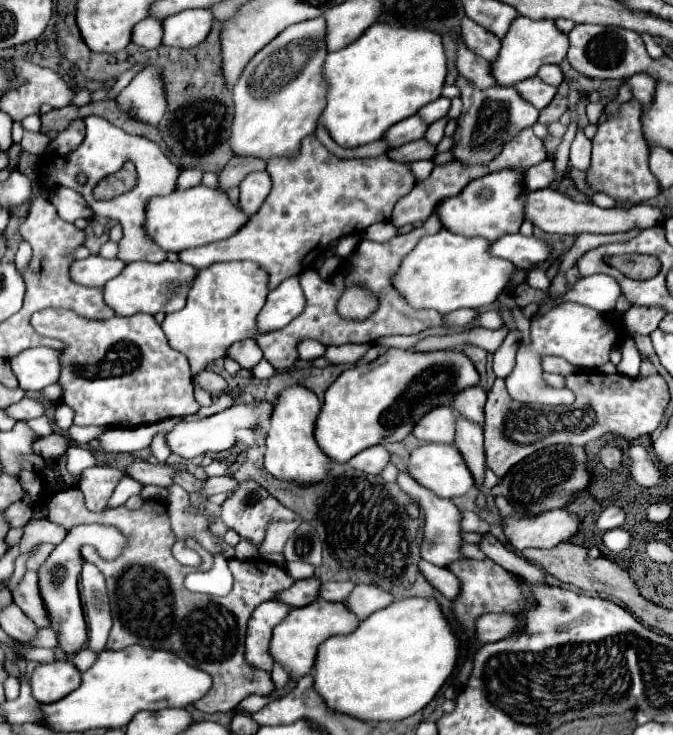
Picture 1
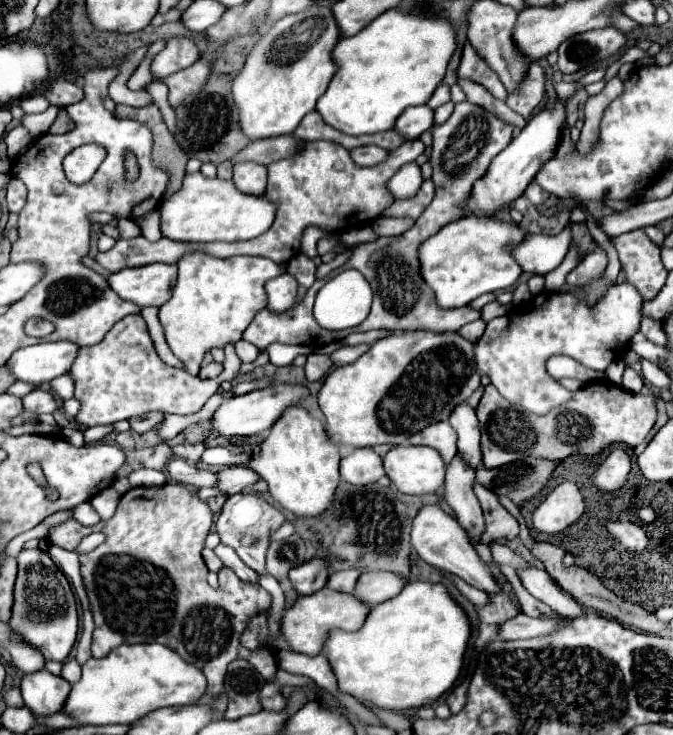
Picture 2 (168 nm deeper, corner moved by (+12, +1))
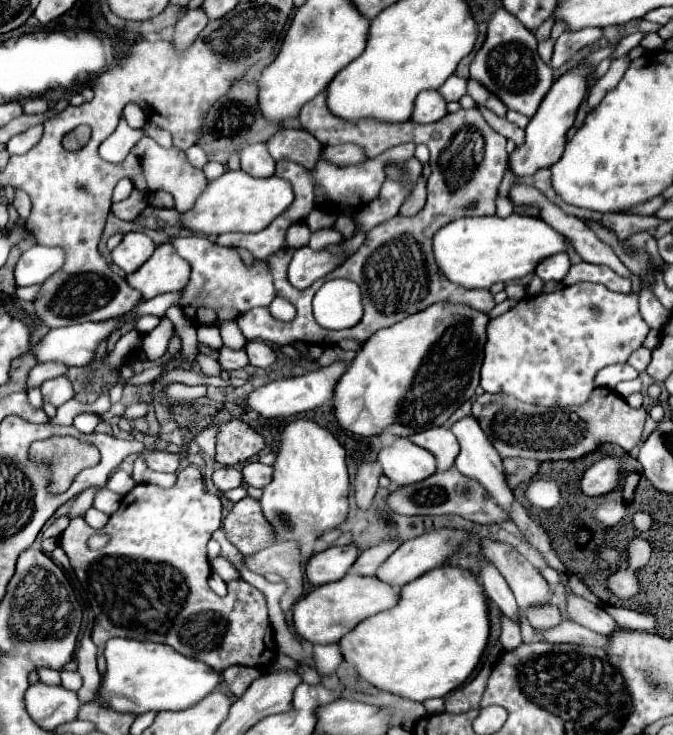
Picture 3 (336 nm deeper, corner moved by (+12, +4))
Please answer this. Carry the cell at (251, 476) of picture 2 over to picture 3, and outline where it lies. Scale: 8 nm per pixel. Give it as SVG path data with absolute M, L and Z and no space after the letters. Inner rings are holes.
M248 462L242 468L242 482L244 486L254 486L254 488L264 488L272 478L272 466L260 464L260 462Z

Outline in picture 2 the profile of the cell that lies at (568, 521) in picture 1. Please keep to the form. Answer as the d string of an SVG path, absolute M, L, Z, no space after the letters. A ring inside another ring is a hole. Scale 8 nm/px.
M478 481L474 483L474 493L482 505L484 511L484 521L486 521L486 531L482 541L494 543L500 539L516 539L518 537L518 521L500 505L498 495L480 485Z

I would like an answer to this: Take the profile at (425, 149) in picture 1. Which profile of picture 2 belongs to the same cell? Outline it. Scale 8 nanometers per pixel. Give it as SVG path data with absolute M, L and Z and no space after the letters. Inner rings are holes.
M368 145L368 147L356 147L350 151L350 157L356 165L360 167L370 167L370 165L378 165L380 161L384 161L384 157L388 155L388 151L376 147L376 145Z

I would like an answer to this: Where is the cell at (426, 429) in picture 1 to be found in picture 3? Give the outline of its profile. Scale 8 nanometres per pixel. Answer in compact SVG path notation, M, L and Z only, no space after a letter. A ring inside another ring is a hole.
M436 426L436 428L424 430L420 434L414 434L410 440L434 454L440 472L454 466L454 460L458 456L458 442L450 428Z

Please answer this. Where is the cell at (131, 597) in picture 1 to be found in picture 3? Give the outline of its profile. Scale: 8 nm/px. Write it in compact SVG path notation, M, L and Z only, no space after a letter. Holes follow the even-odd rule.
M188 466L178 474L178 480L172 488L162 488L154 484L138 484L126 496L132 496L132 502L126 506L120 506L101 530L102 533L110 534L110 542L102 550L90 550L88 546L78 546L78 544L84 544L88 536L94 534L94 530L84 522L84 518L70 520L68 528L60 534L60 546L68 554L78 580L88 592L88 600L96 616L92 640L98 646L98 670L104 672L106 668L104 644L116 636L168 644L176 652L188 658L206 662L216 672L222 672L234 664L258 666L258 668L270 664L276 656L276 642L274 642L274 636L270 634L266 596L244 580L228 582L228 594L224 598L216 596L210 590L208 579L212 570L207 556L207 543L214 530L220 528L222 502L220 502L220 496L204 490L200 472L194 466Z

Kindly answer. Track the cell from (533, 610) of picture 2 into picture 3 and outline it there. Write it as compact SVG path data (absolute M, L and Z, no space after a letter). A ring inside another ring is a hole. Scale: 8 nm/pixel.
M536 604L526 610L526 616L536 630L546 630L550 626L556 626L562 620L560 610L554 604Z

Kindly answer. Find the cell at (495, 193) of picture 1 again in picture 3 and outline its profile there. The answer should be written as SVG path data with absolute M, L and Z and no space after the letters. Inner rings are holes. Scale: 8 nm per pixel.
M576 66L570 72L566 72L564 76L560 76L554 86L550 88L550 92L544 96L540 108L536 110L536 114L530 118L528 126L526 126L526 138L524 144L516 146L516 150L508 156L508 170L514 176L532 176L542 168L550 168L552 164L556 164L564 152L564 144L566 144L566 134L574 124L576 118L576 110L586 94L586 68L584 66Z

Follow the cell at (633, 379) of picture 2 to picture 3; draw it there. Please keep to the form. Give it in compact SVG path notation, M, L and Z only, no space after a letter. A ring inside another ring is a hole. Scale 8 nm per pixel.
M620 364L620 366L608 366L604 370L600 370L594 378L596 386L606 386L606 388L614 388L618 382L622 380L634 380L638 376L638 372L628 366L628 364Z

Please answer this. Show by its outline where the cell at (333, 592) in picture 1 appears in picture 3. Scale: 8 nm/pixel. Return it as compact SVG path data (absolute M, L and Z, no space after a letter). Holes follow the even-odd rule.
M382 542L374 548L364 550L356 562L350 568L350 574L360 574L360 576L372 576L376 572L376 568L400 546L400 542Z

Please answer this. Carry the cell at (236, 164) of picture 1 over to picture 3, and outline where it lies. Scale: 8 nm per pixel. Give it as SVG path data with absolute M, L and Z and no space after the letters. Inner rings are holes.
M290 128L278 130L266 142L266 146L276 162L284 158L308 168L314 166L318 154L322 152L322 144L312 134L308 134L306 130L290 130Z

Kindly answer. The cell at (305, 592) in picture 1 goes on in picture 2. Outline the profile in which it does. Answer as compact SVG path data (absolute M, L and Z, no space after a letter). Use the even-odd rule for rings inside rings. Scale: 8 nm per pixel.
M314 557L290 571L290 583L300 595L310 595L326 585L328 575L328 563L320 557Z

